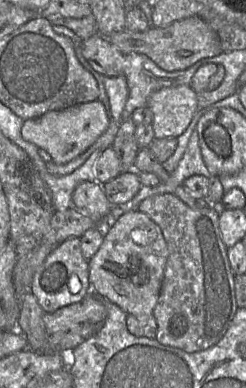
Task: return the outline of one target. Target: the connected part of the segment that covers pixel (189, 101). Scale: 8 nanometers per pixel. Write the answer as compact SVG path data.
M190 85L165 87L152 93L147 105L153 112L156 138L178 138L197 111L197 93Z

